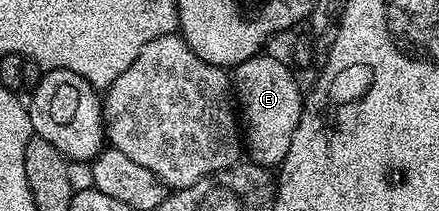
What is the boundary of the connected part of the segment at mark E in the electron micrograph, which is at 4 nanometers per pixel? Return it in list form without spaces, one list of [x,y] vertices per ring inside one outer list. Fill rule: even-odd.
[[[261,52],[247,58],[245,62],[239,62],[231,75],[230,81],[238,95],[238,106],[242,111],[246,154],[258,166],[279,167],[286,152],[290,152],[290,140],[294,140],[294,128],[298,128],[305,100],[305,95],[302,90],[300,94],[300,86],[292,75],[292,68],[289,63],[279,62],[267,52]]]

